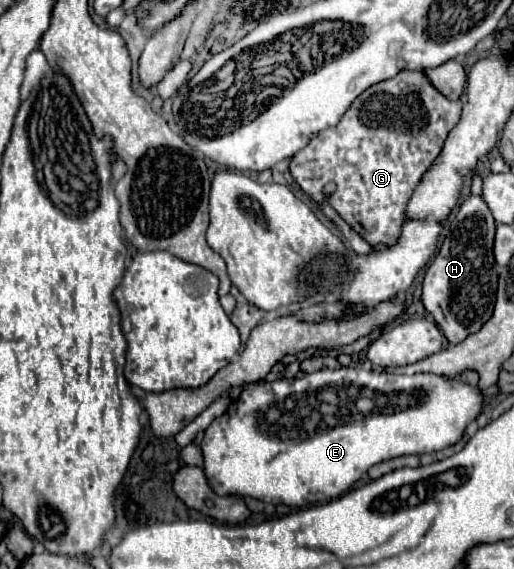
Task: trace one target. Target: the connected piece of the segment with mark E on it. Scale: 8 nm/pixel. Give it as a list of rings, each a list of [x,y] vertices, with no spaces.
[[[341,367],[341,369],[321,369],[321,371],[315,371],[311,375],[297,377],[293,381],[279,379],[273,383],[265,381],[265,385],[249,383],[249,385],[245,385],[241,397],[235,401],[235,417],[233,417],[233,409],[227,409],[205,431],[205,439],[201,443],[201,449],[203,449],[203,457],[205,457],[207,481],[217,495],[243,495],[243,497],[247,495],[247,497],[255,497],[255,499],[261,499],[261,501],[273,503],[273,505],[285,503],[289,507],[307,507],[307,503],[315,505],[315,503],[331,501],[331,499],[337,499],[341,493],[345,493],[353,483],[357,483],[361,479],[361,475],[367,473],[369,467],[373,467],[381,461],[401,457],[401,455],[435,453],[435,451],[441,451],[449,445],[455,445],[465,435],[467,425],[479,417],[479,413],[483,411],[483,405],[485,405],[485,397],[483,397],[479,387],[467,385],[459,379],[433,375],[433,373],[395,375],[395,373],[373,373],[373,371],[365,371],[363,367]]]

